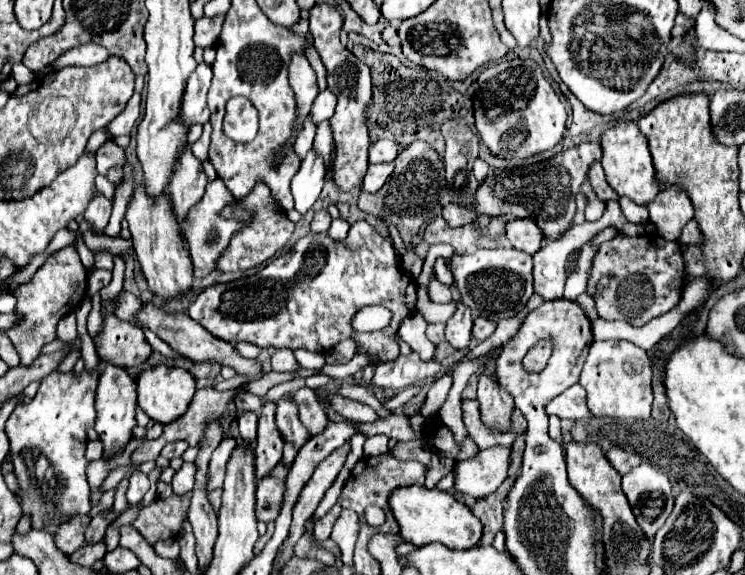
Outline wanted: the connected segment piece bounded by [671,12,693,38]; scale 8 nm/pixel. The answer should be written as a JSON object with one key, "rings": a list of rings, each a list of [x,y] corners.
{"rings":[[[677,14],[677,18],[675,18],[675,28],[673,28],[673,38],[679,38],[679,36],[683,36],[683,32],[687,32],[689,28],[693,26],[693,22],[691,22],[691,18],[687,18],[685,14]]]}

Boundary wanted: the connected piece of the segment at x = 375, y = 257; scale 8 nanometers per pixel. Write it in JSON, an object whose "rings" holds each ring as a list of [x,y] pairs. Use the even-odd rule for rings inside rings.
{"rings":[[[357,220],[355,224],[351,224],[347,238],[341,242],[329,238],[327,234],[307,234],[305,238],[297,240],[287,254],[277,256],[257,274],[225,284],[207,286],[193,298],[187,314],[195,322],[199,322],[207,332],[229,344],[243,340],[259,348],[291,348],[291,350],[307,348],[311,352],[323,354],[323,350],[335,348],[341,340],[355,338],[359,342],[359,352],[375,354],[379,358],[377,364],[381,364],[397,358],[399,344],[395,340],[395,334],[399,330],[401,320],[415,312],[415,302],[417,302],[417,282],[397,264],[393,244],[385,240],[371,224],[367,224],[365,220]],[[373,304],[385,306],[393,314],[391,322],[381,332],[353,330],[351,326],[353,316],[363,306]]]}

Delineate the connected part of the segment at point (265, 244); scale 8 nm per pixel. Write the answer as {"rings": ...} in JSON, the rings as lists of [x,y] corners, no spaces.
{"rings":[[[257,184],[249,196],[239,200],[237,206],[227,206],[223,210],[223,216],[231,216],[237,220],[249,222],[249,228],[241,230],[237,236],[233,236],[229,248],[223,252],[223,256],[217,260],[217,268],[221,272],[237,272],[237,270],[247,270],[253,266],[259,266],[273,258],[275,254],[281,252],[285,242],[291,238],[295,224],[287,220],[285,212],[277,206],[277,202],[271,198],[269,188],[265,184]]]}

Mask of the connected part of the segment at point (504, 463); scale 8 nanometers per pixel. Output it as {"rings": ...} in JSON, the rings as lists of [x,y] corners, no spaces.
{"rings":[[[497,446],[477,452],[469,460],[455,464],[455,490],[473,498],[485,498],[507,478],[511,446]]]}

